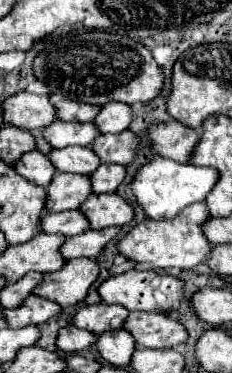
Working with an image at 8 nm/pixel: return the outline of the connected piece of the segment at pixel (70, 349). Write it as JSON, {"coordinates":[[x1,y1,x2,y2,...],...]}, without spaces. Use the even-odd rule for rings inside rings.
{"coordinates":[[67,325,63,329,59,329,59,335,57,335,57,351,61,353,77,353,81,349,87,349,95,343,95,335,89,333,89,331,83,331,83,329,77,329,73,325]]}

